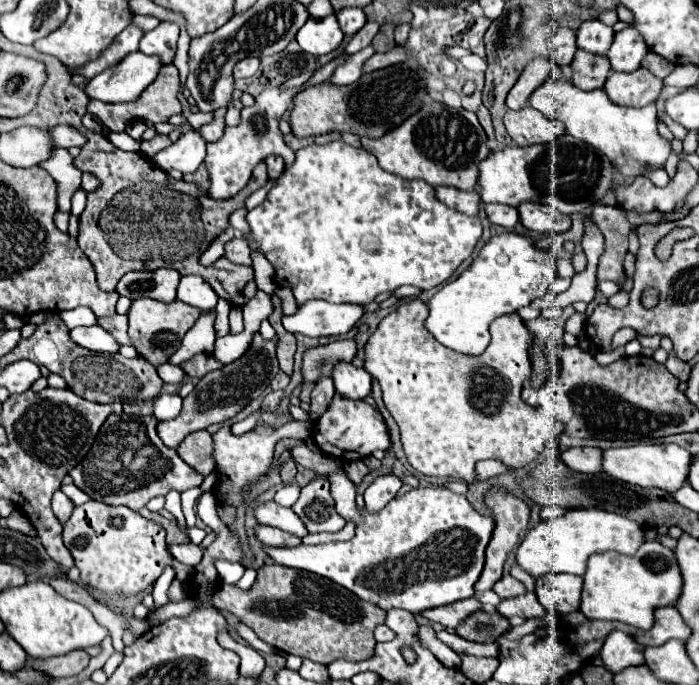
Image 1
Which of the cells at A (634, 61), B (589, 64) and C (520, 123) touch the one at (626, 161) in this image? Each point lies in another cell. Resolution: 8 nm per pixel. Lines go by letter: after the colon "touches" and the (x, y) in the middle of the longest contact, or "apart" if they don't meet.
A: apart
B: touches (585, 90)
C: touches (548, 117)

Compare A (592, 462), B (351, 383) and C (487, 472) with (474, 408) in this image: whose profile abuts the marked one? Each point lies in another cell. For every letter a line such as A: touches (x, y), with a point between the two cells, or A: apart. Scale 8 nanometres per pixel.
A: apart
B: touches (367, 371)
C: touches (490, 458)

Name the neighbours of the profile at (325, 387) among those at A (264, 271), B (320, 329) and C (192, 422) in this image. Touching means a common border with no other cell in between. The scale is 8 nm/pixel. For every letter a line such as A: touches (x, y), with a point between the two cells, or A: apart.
A: apart
B: apart
C: apart

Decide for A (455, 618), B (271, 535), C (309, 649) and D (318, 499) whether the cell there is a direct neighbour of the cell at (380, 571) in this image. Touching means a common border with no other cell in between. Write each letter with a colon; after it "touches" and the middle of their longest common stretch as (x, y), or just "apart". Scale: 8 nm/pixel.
A: touches (447, 604)
B: touches (283, 547)
C: touches (333, 582)
D: touches (334, 501)

